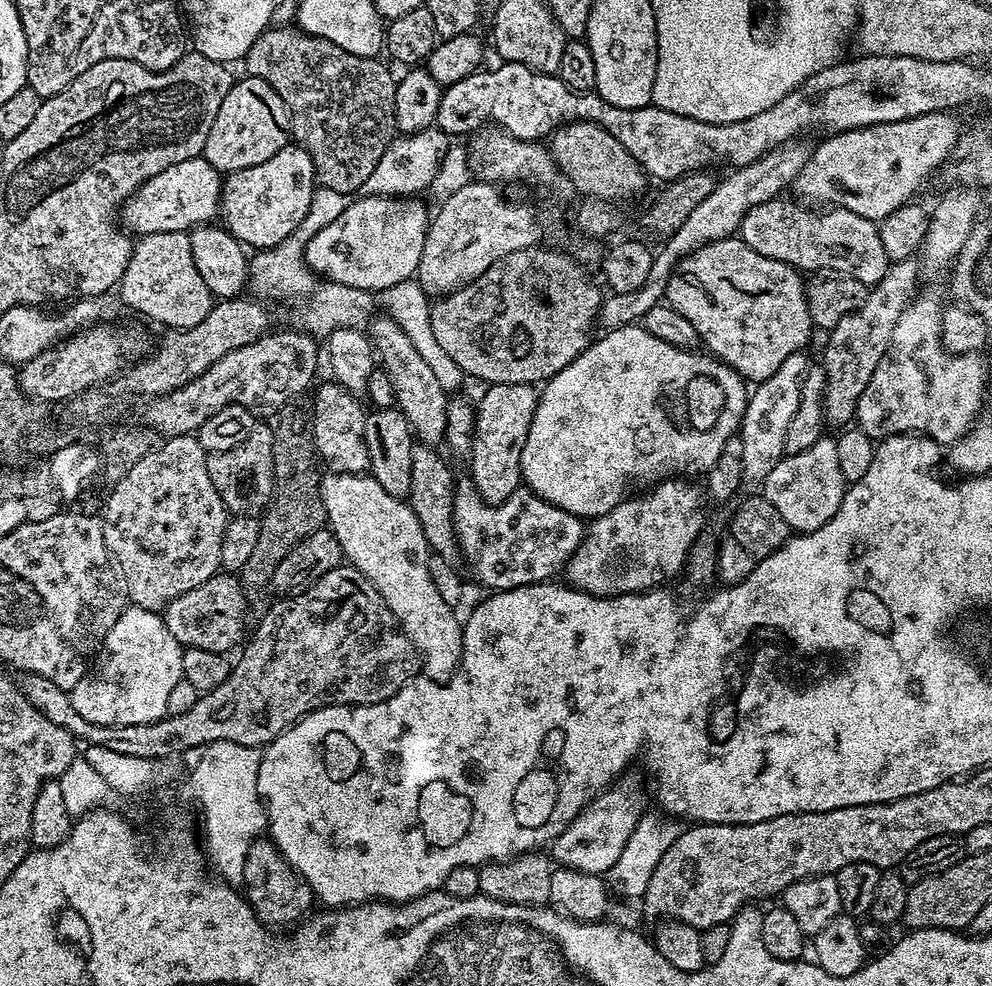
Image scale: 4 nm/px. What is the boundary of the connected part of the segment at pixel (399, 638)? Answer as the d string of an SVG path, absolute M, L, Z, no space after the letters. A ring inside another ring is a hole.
M341 566L330 570L330 574L322 574L322 578L318 578L318 582L314 582L304 592L277 601L277 604L269 606L268 613L261 618L252 641L250 636L243 645L239 653L240 661L237 659L233 663L230 678L226 678L222 686L203 693L196 699L194 706L182 714L169 714L154 722L134 722L134 726L125 728L102 726L86 722L86 718L74 710L71 695L46 678L25 675L25 680L19 681L20 689L39 712L50 718L50 722L62 726L71 736L84 741L85 745L104 746L127 757L171 761L191 748L199 750L219 740L263 749L291 724L297 724L314 710L328 708L331 704L377 704L389 700L406 681L421 671L419 652L400 629L400 623L394 618L390 606L386 606L378 590L357 568Z

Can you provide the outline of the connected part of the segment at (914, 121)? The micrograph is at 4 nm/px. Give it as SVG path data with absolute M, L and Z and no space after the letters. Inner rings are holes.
M951 111L931 112L902 122L886 122L825 135L824 141L813 147L809 160L802 166L794 183L794 191L797 192L795 195L801 201L811 202L816 206L845 208L867 220L885 220L890 214L894 214L894 210L909 203L915 197L912 195L934 176L937 170L943 168L945 160L951 157L956 139L962 131L961 125L956 125L952 116L955 115Z

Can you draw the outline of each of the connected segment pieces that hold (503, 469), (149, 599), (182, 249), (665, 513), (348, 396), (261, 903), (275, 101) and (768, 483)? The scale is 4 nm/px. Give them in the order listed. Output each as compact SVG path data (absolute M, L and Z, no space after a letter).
M490 384L483 390L484 397L481 398L480 404L478 400L475 405L476 425L472 431L472 446L466 459L468 468L472 471L470 479L473 486L480 491L480 497L488 504L501 504L522 484L522 446L526 446L526 434L530 434L530 422L534 418L538 392L531 384Z
M195 435L170 436L138 458L128 473L111 485L112 493L102 511L106 547L126 585L129 601L139 610L163 613L174 598L202 586L206 578L221 571L222 534L226 534L230 513L218 490L214 490L214 482L210 482L207 457Z
M187 232L139 237L133 245L130 262L126 262L126 274L120 279L119 292L126 307L156 324L165 324L163 327L168 330L198 326L198 322L210 314L214 303L212 291L202 282L198 266L194 266Z
M688 478L661 480L659 484L629 495L614 510L595 517L587 525L584 540L568 559L563 570L567 583L591 596L621 596L627 592L647 592L663 585L676 571L685 567L692 545L701 539L704 528L704 500L706 492Z
M329 382L324 384L320 389L315 389L316 397L310 400L312 409L312 440L316 444L316 454L321 461L324 460L329 464L333 473L338 472L355 472L357 474L367 473L370 469L370 450L366 448L366 418L368 412L366 408L360 405L361 397L342 385Z
M268 838L256 840L250 846L244 863L242 888L248 903L256 912L256 917L272 930L287 929L284 928L287 924L299 925L313 911L312 888L292 869L290 862L286 862L286 858Z
M245 75L243 79L237 79L226 98L222 98L222 106L218 106L218 118L214 118L210 134L206 134L202 155L206 162L210 162L210 166L222 174L258 166L258 162L274 158L278 150L290 143L292 119L280 95L262 82L262 78Z
M831 435L821 436L814 446L801 452L789 452L766 474L762 495L782 514L789 529L797 533L813 532L830 520L842 506L846 481L838 464L838 446Z

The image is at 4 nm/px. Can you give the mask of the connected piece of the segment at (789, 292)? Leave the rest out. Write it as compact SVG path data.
M739 238L710 242L681 260L669 279L666 302L698 330L700 344L711 355L729 364L748 382L770 378L790 354L807 349L808 339L814 333L801 273L789 264L750 250Z

